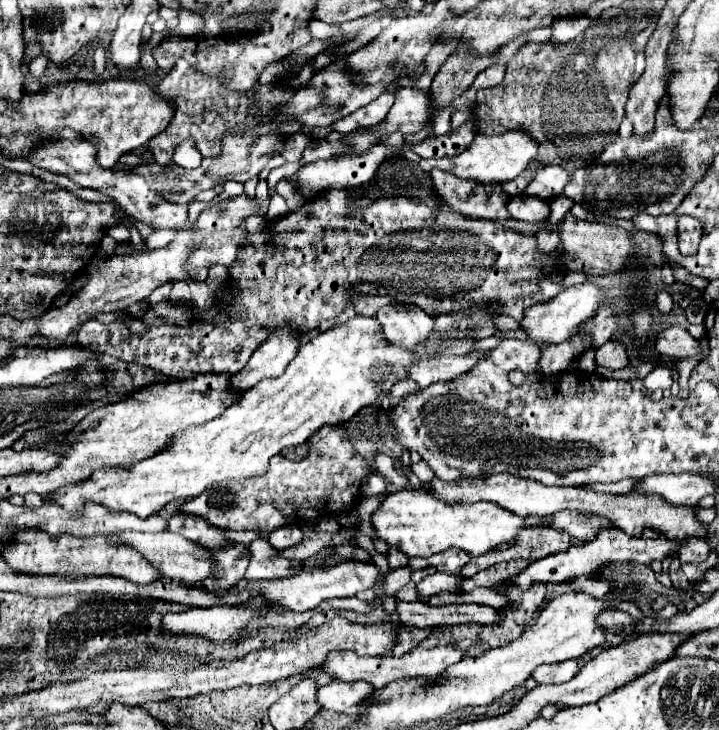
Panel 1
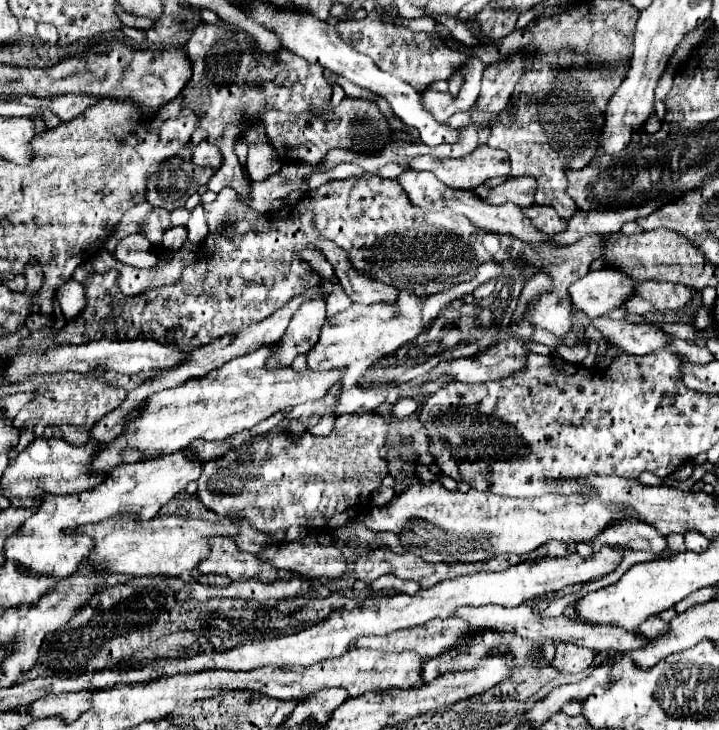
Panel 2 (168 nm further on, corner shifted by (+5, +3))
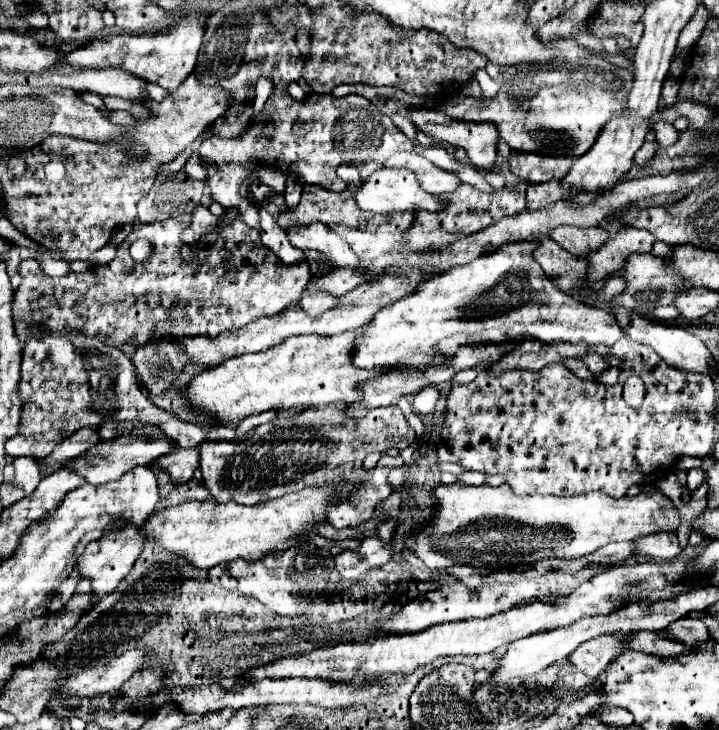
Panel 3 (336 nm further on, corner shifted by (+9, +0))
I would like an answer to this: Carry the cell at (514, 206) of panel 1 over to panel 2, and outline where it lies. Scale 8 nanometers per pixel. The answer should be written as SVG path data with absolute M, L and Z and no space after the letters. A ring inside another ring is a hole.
M533 203L533 205L522 207L521 212L531 219L537 229L541 229L547 235L557 235L567 229L567 221L561 219L553 207Z

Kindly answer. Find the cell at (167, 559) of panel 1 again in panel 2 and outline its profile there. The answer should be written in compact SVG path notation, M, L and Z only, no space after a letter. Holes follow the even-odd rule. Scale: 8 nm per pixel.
M213 537L209 539L211 555L207 561L201 561L197 567L199 573L217 573L217 575L227 575L233 581L249 581L249 579L259 579L261 583L271 583L279 579L291 579L299 577L293 571L283 571L277 567L271 567L271 561L261 559L259 555L251 555L241 551L233 539L225 537Z

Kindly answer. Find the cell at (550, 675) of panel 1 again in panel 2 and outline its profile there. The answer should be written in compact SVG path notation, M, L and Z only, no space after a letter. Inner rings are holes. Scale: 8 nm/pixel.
M557 643L557 655L553 659L553 667L563 673L581 673L593 665L593 659L597 655L599 653L595 649Z

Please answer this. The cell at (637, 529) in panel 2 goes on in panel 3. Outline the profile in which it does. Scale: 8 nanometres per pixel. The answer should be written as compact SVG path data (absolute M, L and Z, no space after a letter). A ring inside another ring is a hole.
M659 532L659 534L637 538L633 540L633 546L635 546L635 554L651 556L655 560L673 560L681 554L681 548L673 532Z

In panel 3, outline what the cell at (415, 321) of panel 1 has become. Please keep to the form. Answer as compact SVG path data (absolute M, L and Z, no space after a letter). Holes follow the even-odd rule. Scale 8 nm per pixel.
M311 224L307 228L299 228L299 230L293 230L289 232L289 240L295 248L301 248L301 250L317 250L317 252L323 252L323 254L333 254L335 250L337 252L345 252L345 242L331 234L331 230L327 230L327 226L323 224Z

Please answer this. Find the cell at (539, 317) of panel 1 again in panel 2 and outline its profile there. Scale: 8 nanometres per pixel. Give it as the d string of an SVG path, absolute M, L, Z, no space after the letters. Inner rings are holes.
M619 269L591 271L569 287L573 307L589 317L603 317L633 297L637 283Z

